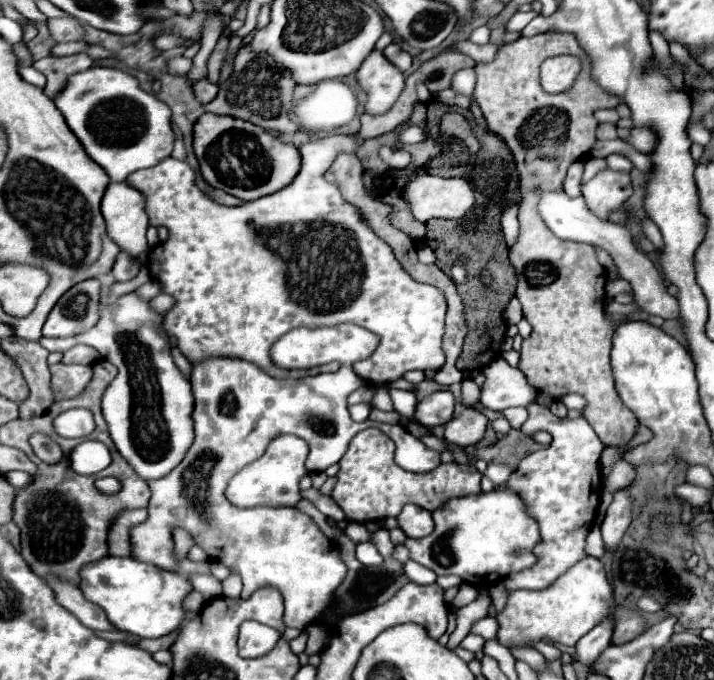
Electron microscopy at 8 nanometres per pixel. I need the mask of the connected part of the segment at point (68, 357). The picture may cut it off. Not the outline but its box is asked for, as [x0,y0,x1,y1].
[62,345,100,365]

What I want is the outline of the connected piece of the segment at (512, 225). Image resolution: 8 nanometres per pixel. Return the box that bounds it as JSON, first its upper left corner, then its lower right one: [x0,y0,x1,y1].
[500,205,518,245]

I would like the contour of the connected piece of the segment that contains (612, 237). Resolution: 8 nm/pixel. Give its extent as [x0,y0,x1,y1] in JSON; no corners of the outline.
[538,191,678,319]

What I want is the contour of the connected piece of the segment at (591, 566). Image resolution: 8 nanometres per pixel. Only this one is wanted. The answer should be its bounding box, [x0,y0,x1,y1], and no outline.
[496,557,644,649]

